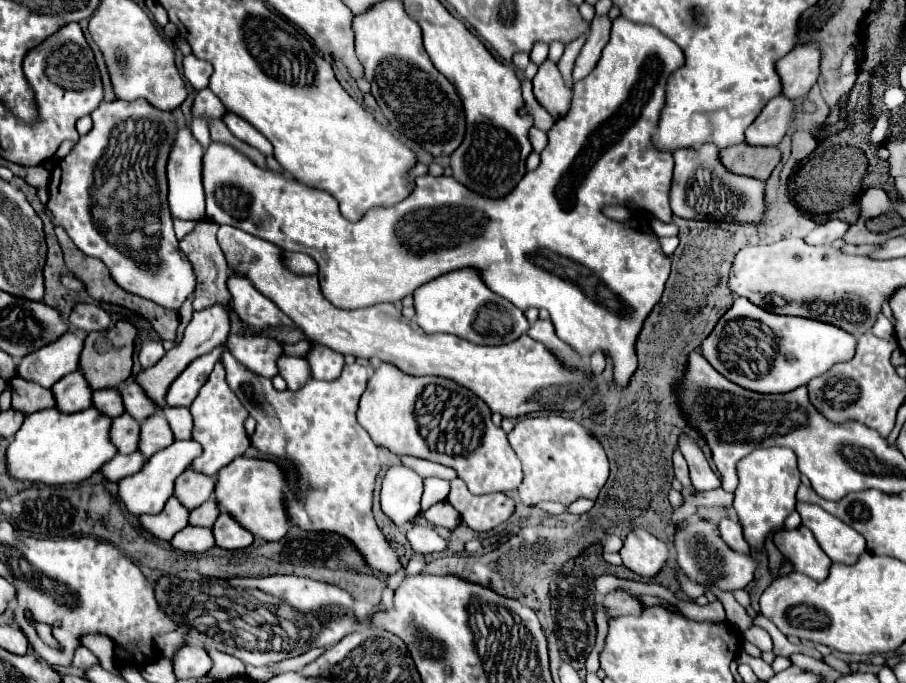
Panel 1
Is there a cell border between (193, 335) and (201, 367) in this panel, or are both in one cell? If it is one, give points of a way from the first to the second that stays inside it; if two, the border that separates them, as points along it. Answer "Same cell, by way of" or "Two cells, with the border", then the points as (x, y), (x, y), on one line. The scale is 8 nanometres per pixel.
Two cells, with the border (165, 405), (168, 388), (190, 365), (190, 362), (204, 354), (208, 354), (208, 352), (212, 352), (218, 346), (225, 346)

